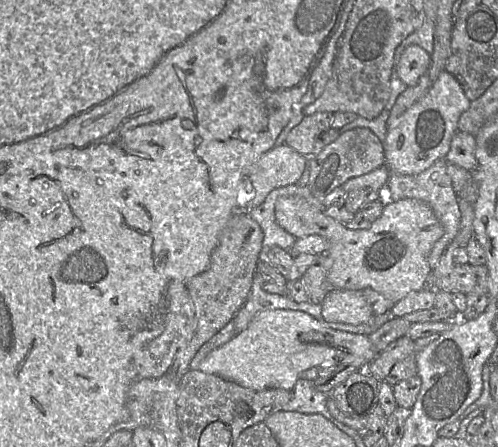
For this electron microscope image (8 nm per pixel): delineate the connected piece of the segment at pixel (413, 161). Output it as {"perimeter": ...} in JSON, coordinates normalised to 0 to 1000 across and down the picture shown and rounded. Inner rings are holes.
{"perimeter":[[[896,157],[867,186],[855,210],[801,260],[777,289],[771,318],[773,369],[783,387],[841,389],[876,358],[894,356],[924,257],[944,237],[920,179]]]}

